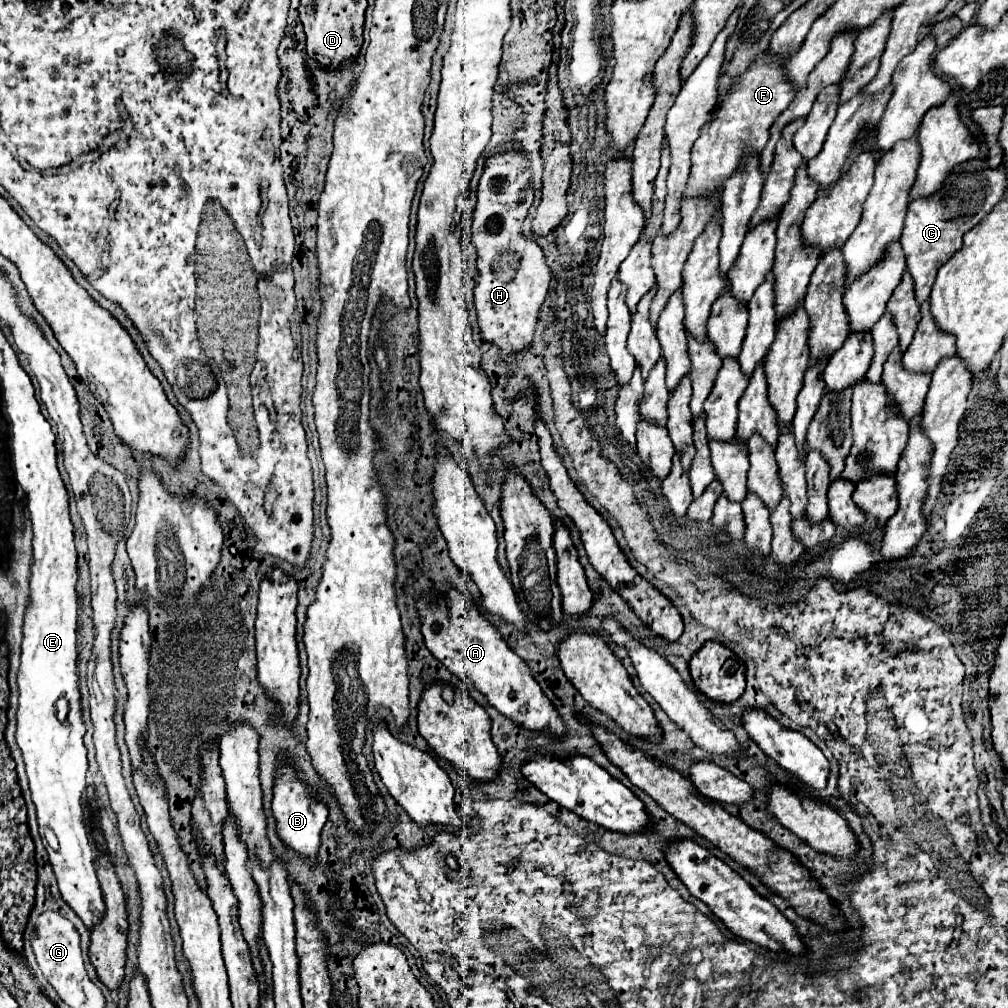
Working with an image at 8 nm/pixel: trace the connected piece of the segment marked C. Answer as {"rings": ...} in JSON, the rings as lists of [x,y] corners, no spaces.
{"rings":[[[975,158],[953,168],[937,196],[913,200],[909,204],[905,228],[899,242],[905,252],[907,270],[911,272],[915,282],[917,304],[923,304],[929,298],[937,270],[953,256],[953,252],[957,252],[963,246],[965,232],[977,226],[1001,200],[1005,192],[1005,182],[1007,178],[999,168],[989,168],[983,158]]]}

